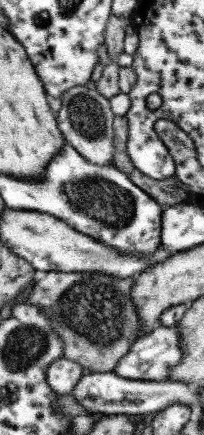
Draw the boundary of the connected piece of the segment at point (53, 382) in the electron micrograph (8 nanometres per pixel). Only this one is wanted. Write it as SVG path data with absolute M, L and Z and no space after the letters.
M63 357L53 360L45 370L45 383L55 395L63 397L71 393L77 380L83 376L83 367Z

